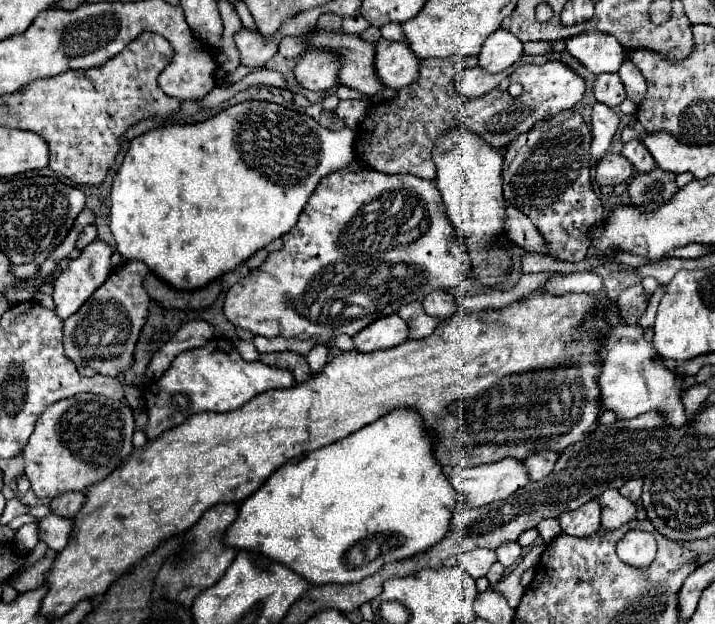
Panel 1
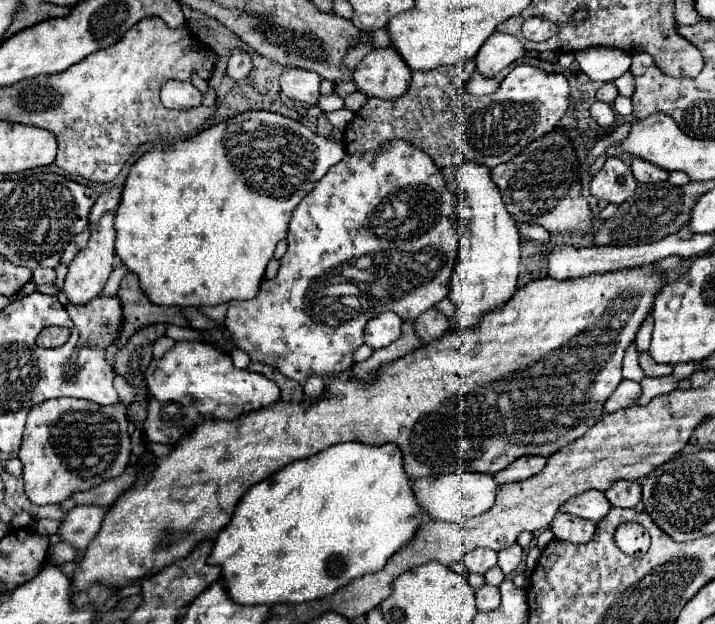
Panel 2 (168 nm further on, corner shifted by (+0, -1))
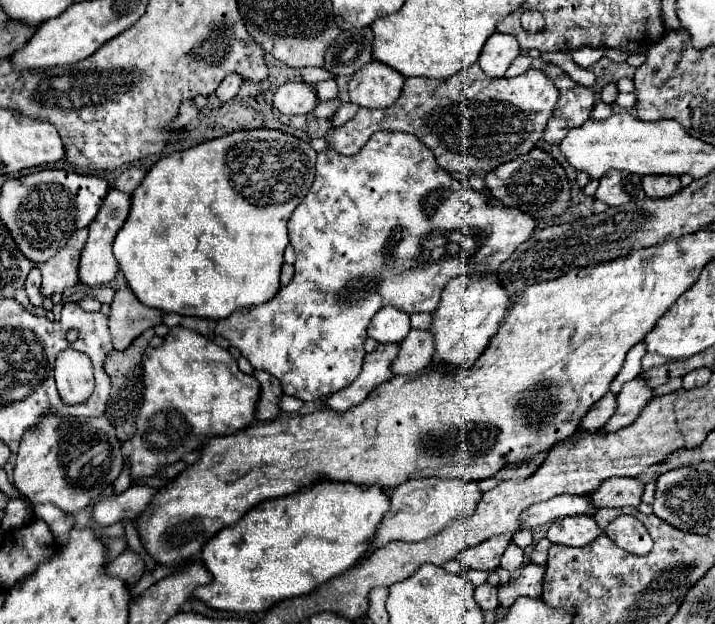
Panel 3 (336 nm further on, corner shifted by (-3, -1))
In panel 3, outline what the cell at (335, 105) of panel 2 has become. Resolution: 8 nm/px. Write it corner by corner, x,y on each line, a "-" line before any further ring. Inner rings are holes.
323,81
315,85
315,91
319,95
321,101
329,101
333,97
337,97
337,83
335,81

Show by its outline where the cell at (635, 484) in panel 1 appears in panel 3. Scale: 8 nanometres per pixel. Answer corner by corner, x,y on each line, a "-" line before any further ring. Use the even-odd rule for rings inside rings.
615,477
603,481
599,491
591,493
591,499
595,499
595,507
637,507
641,503
643,487
645,485
635,477

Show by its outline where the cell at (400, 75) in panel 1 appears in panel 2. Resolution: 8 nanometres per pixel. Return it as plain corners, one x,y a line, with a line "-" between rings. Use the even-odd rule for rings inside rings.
372,49
354,69
352,81
356,91
364,93
366,97
378,99
396,99
404,95
410,87
408,65
404,65
402,57
396,49

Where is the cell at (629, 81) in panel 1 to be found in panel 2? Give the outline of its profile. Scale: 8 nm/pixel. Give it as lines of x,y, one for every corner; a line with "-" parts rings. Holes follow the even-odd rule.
624,73
622,77
618,77
618,79
614,81
614,85
618,87
618,93
620,93
620,95
632,97
632,93
634,93
634,77
632,77
630,73

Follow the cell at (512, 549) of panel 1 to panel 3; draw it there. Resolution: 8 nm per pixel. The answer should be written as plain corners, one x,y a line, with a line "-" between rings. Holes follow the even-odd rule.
511,543
501,557
501,567
507,569
509,573
513,573
521,565
523,565
523,549
519,549
515,543

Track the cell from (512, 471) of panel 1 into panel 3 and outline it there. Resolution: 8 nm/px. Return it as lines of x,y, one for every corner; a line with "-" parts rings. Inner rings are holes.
421,477
411,479
399,485
391,495
391,509
383,517
383,523
377,529
373,547
387,545
387,541
419,541
437,535
447,525
469,519
475,513
477,503
481,501
481,489
477,481
459,481
459,479
439,479
439,477

